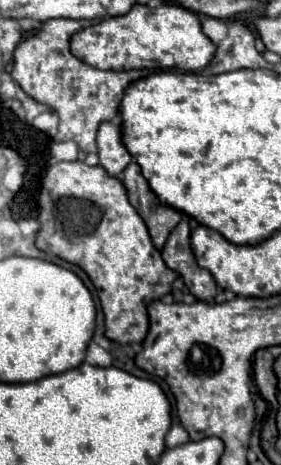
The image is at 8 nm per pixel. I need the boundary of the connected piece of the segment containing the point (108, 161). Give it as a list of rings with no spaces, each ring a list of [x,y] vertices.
[[[104,121],[98,129],[96,143],[98,143],[100,165],[110,175],[120,177],[124,167],[132,161],[132,155],[128,153],[128,149],[124,147],[124,141],[122,141],[122,127],[112,121]]]

